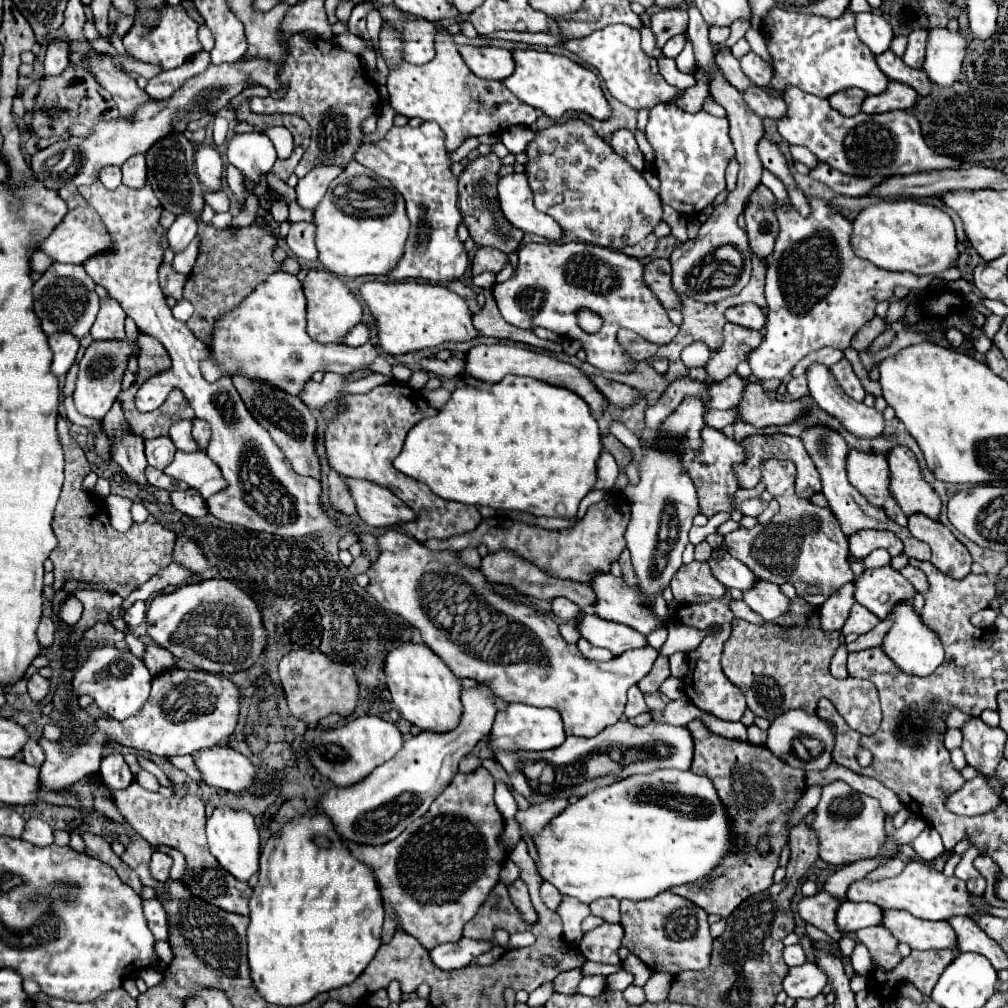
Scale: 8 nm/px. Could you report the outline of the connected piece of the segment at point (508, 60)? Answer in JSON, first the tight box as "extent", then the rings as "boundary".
{"extent":[460,46,516,80],"boundary":[[[464,46],[464,48],[460,48],[460,54],[466,60],[468,68],[478,78],[484,78],[484,80],[504,80],[516,68],[512,52],[502,50],[502,48]]]}

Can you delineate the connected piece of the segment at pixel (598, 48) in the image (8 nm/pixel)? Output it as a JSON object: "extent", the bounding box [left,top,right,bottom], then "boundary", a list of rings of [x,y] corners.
{"extent":[564,24,678,110],"boundary":[[[618,24],[618,26],[606,26],[602,30],[592,32],[586,38],[580,40],[568,40],[564,44],[572,54],[576,54],[580,60],[596,68],[610,94],[620,100],[622,104],[642,110],[642,108],[654,108],[656,104],[668,104],[674,100],[678,92],[662,76],[652,76],[652,58],[642,52],[640,48],[640,32],[636,28]]]}

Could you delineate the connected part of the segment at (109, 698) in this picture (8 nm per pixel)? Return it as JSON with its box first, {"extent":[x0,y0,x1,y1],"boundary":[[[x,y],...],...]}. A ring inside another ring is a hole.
{"extent":[72,644,152,720],"boundary":[[[98,644],[88,654],[88,658],[80,666],[80,670],[76,670],[72,686],[78,696],[90,694],[104,714],[108,714],[116,720],[124,720],[124,718],[136,714],[136,710],[140,710],[140,706],[144,706],[144,702],[148,700],[148,694],[150,694],[150,682],[152,682],[152,676],[148,672],[148,668],[128,648],[116,648],[114,644]]]}

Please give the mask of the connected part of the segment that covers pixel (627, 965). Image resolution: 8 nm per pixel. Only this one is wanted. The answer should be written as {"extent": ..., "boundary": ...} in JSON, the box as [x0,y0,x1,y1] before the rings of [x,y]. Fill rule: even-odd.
{"extent":[624,952,652,986],"boundary":[[[632,952],[624,960],[624,970],[634,976],[634,982],[632,984],[636,984],[636,986],[644,986],[648,982],[650,974],[652,974],[652,970],[636,954],[632,954]]]}

